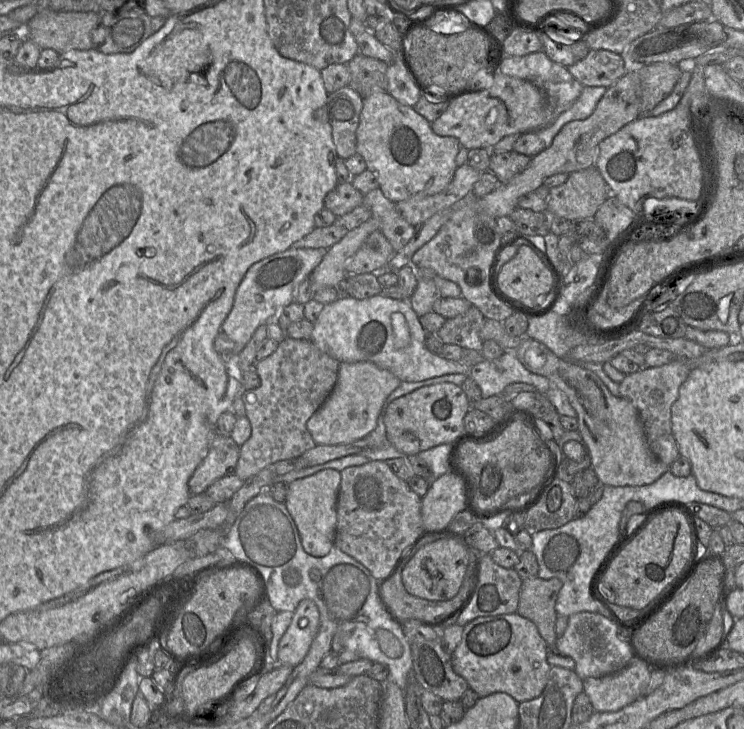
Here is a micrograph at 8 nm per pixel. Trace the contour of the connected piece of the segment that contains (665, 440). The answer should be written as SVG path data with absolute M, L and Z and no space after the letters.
M676 358L662 366L641 368L635 373L626 375L619 383L620 396L629 400L639 412L651 452L668 466L680 456L672 433L671 408L678 398L680 386L689 373L686 361Z

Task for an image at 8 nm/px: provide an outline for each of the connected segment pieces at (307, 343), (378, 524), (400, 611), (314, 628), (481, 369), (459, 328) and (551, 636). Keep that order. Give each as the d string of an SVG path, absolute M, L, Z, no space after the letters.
M288 337L279 343L274 353L255 364L260 385L241 395L252 432L250 438L240 446L235 475L247 481L269 465L297 459L317 445L306 423L332 392L339 366L336 359L321 351L310 340Z
M370 461L341 471L335 545L365 566L378 580L388 576L398 558L423 529L422 498L385 461Z
M407 563L400 566L395 574L378 588L384 605L394 618L403 622L416 619L425 625L438 624L455 611L462 600L428 601L407 592L402 582L402 571Z
M303 599L278 645L279 664L298 666L307 655L321 625L320 612L313 600Z
M504 351L497 359L483 360L473 365L468 375L478 385L483 398L499 395L507 385L517 382L532 385L543 394L550 388L550 381L528 371L516 357L515 351Z
M471 305L464 313L446 319L436 335L444 344L455 344L481 352L482 343L479 331L484 322L480 310Z
M529 578L523 580L517 613L531 620L548 648L555 648L558 638L555 631L557 612L555 604L562 588L558 578Z

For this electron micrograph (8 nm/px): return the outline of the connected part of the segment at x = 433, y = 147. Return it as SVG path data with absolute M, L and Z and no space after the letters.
M387 91L373 92L363 99L363 108L356 131L356 153L365 160L367 169L377 179L383 195L394 203L416 194L435 195L444 190L457 168L456 156L460 147L457 138L436 135L427 119L418 114L413 107L399 103Z

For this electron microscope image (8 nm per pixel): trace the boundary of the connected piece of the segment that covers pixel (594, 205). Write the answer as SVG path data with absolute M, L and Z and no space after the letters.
M595 166L575 171L560 186L549 188L545 213L571 222L593 218L598 208L611 196L611 189Z

